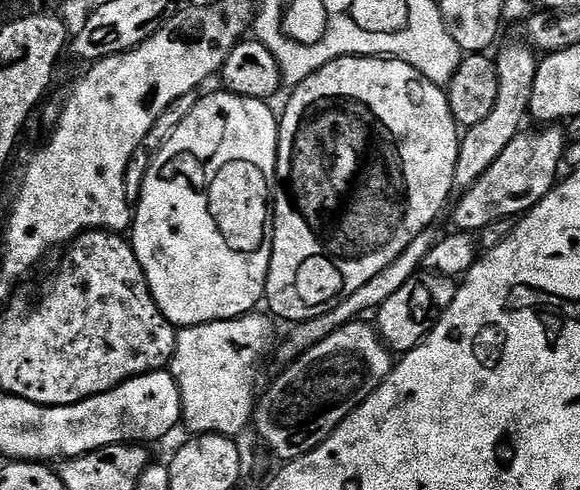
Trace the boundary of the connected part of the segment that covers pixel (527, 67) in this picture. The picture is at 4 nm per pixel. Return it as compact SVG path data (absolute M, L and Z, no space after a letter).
M528 43L500 45L501 53L495 56L499 74L499 98L495 98L495 110L482 122L464 131L460 152L456 160L454 189L464 192L471 187L494 164L495 158L506 149L517 133L522 131L523 118L529 116L531 86L535 86L535 74L539 56Z

